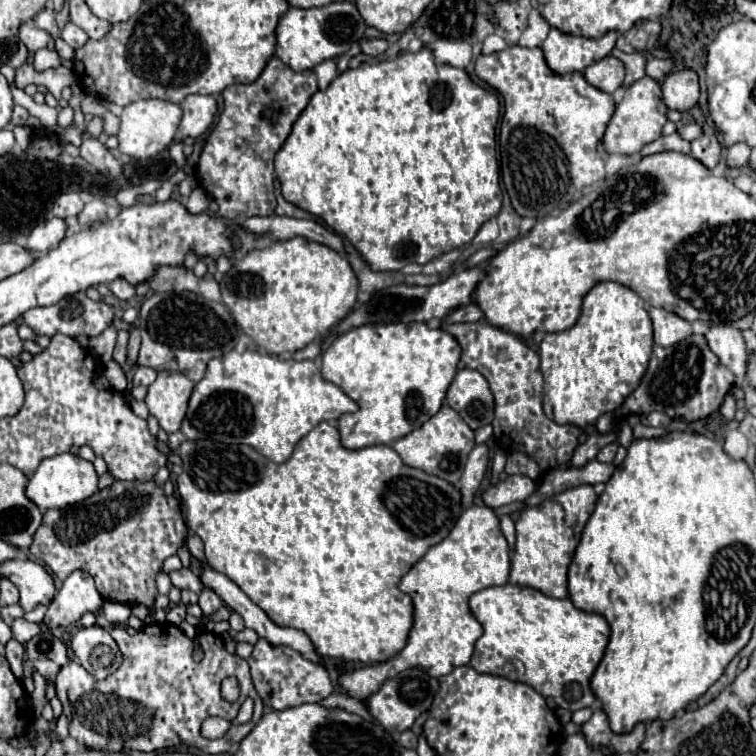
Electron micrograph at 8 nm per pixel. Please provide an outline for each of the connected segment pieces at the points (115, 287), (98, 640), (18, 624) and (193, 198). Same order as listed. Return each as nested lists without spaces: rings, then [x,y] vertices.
[[[114,279],[108,287],[118,299],[124,299],[124,301],[128,301],[128,299],[132,299],[136,295],[136,287],[130,285],[126,279]]]
[[[100,625],[80,629],[80,631],[72,637],[72,651],[74,651],[74,655],[80,659],[82,667],[88,669],[90,673],[94,673],[92,651],[94,651],[94,647],[98,647],[98,645],[108,647],[108,649],[114,653],[114,659],[120,659],[120,651],[118,651],[114,639],[112,639],[110,633],[108,633],[106,629],[102,629]]]
[[[16,619],[14,627],[12,627],[12,635],[16,641],[20,641],[22,645],[28,643],[32,637],[36,637],[40,633],[40,625],[38,623],[28,623],[26,619]]]
[[[196,187],[189,196],[186,208],[192,214],[199,214],[208,208],[209,197],[204,189]]]

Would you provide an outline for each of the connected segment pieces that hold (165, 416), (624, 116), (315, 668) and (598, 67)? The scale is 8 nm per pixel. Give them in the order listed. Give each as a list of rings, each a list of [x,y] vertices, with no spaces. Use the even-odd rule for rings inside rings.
[[[160,371],[158,379],[148,387],[146,405],[166,433],[176,433],[188,409],[194,383],[182,373]]]
[[[642,77],[626,89],[624,99],[616,105],[616,111],[604,133],[602,145],[604,145],[606,153],[610,153],[610,155],[634,155],[646,143],[650,143],[662,135],[664,123],[666,123],[666,107],[662,103],[660,85],[658,85],[658,81],[654,81],[650,77]]]
[[[258,639],[252,655],[248,657],[248,663],[258,695],[262,697],[264,705],[270,705],[272,709],[288,709],[302,703],[318,703],[334,691],[324,665],[308,661],[306,657],[302,657],[298,651],[290,647],[284,645],[276,647],[266,639]]]
[[[608,55],[602,61],[590,65],[584,71],[584,77],[596,89],[600,89],[604,93],[614,93],[624,81],[624,65],[620,59]]]

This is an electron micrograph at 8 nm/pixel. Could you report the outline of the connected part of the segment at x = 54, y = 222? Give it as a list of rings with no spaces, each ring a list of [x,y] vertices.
[[[52,217],[46,223],[40,223],[38,227],[34,227],[34,231],[28,235],[28,243],[26,247],[34,253],[48,253],[50,249],[58,247],[58,243],[66,237],[66,221],[60,217]]]

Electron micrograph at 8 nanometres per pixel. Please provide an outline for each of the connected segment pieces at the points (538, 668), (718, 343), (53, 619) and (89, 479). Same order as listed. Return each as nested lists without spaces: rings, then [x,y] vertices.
[[[510,583],[500,587],[486,587],[474,593],[470,597],[470,611],[484,629],[482,637],[476,641],[476,649],[470,661],[476,671],[530,683],[530,687],[534,687],[542,697],[552,697],[558,707],[568,711],[590,707],[596,701],[590,689],[590,677],[600,663],[610,637],[610,627],[602,615],[580,611],[572,605],[570,599],[546,597],[536,589]]]
[[[712,325],[704,337],[708,341],[708,347],[718,355],[720,363],[736,375],[736,385],[742,385],[748,359],[742,333],[730,325]]]
[[[74,571],[66,577],[62,589],[48,605],[44,623],[52,627],[68,627],[76,623],[86,611],[96,611],[102,605],[102,597],[96,591],[94,579],[86,571]]]
[[[62,453],[62,455],[42,459],[38,469],[28,477],[28,485],[26,485],[26,497],[40,511],[74,505],[74,503],[94,495],[96,491],[98,491],[98,475],[94,471],[94,465],[72,453]]]

